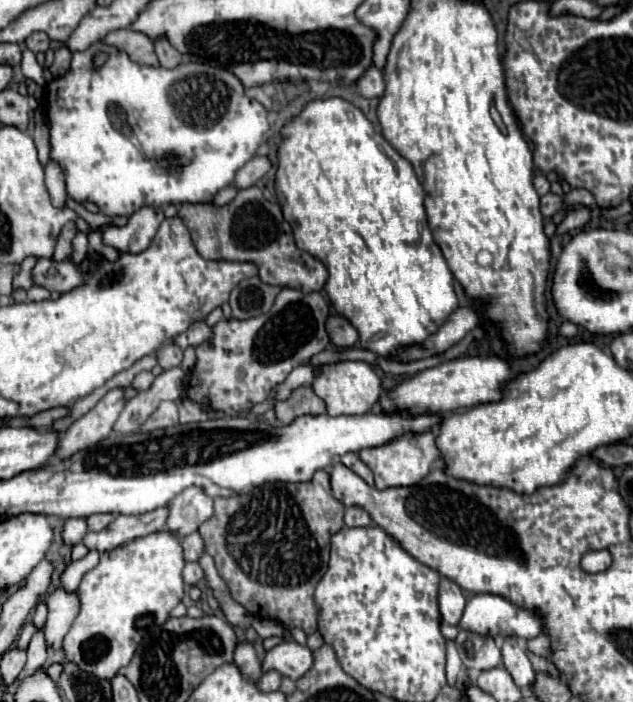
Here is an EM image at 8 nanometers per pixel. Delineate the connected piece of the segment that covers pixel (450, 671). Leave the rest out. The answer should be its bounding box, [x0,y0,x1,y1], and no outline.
[446,640,462,686]

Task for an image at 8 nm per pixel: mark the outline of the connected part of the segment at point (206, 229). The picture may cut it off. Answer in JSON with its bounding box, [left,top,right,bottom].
[178,186,328,292]

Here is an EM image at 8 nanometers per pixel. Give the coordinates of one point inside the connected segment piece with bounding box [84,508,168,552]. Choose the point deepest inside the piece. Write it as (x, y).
(124, 529)

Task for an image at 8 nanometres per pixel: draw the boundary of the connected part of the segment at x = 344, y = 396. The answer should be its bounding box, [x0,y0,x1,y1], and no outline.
[312,362,382,416]

